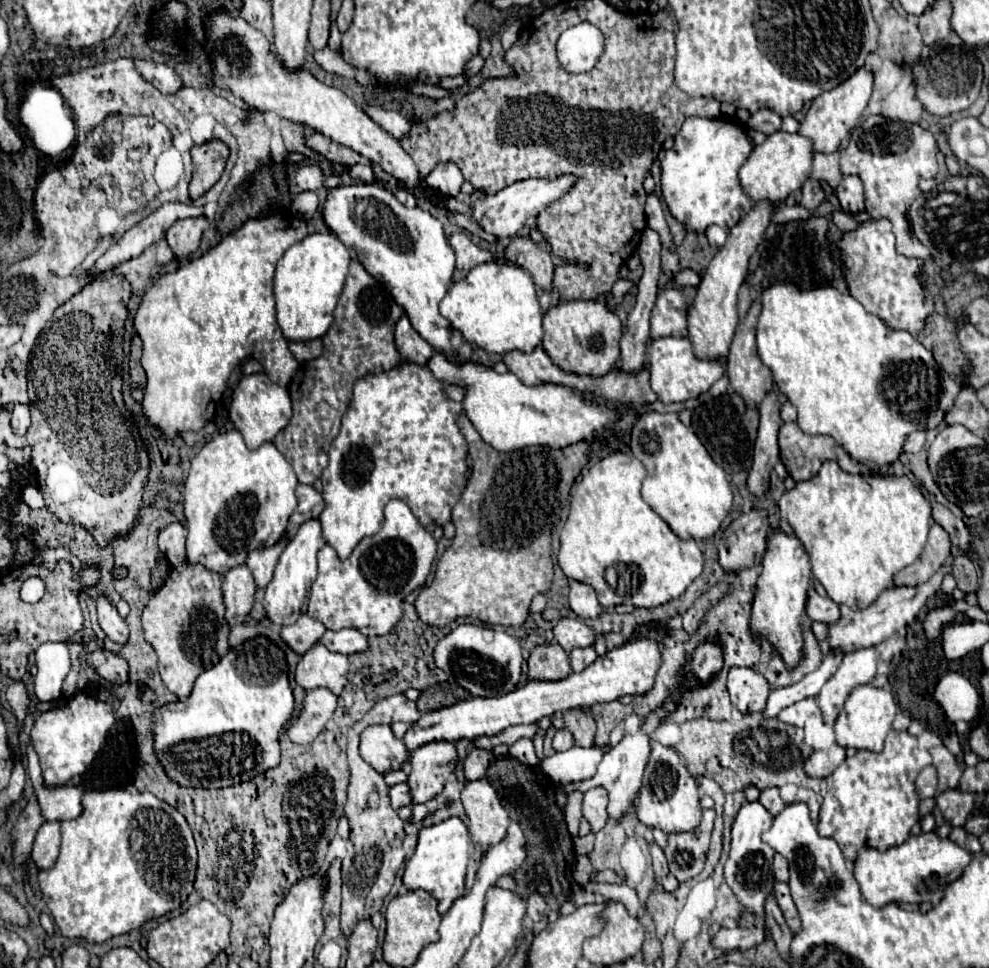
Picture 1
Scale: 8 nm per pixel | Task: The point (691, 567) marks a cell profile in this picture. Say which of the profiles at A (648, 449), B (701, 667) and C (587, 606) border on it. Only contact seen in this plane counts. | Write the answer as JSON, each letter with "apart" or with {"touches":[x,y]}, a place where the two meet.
{"A":{"touches":[650,505]},"B":"apart","C":{"touches":[594,591]}}

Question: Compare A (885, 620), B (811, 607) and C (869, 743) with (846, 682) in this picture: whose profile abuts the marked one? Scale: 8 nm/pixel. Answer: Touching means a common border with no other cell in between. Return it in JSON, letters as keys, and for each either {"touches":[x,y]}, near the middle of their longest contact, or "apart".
{"A":{"touches":[859,650]},"B":"apart","C":{"touches":[847,699]}}

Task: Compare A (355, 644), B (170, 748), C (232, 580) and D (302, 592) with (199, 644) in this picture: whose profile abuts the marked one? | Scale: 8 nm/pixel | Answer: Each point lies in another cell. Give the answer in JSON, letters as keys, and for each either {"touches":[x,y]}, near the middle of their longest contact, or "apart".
{"A":"apart","B":{"touches":[203,671]},"C":{"touches":[223,603]},"D":"apart"}

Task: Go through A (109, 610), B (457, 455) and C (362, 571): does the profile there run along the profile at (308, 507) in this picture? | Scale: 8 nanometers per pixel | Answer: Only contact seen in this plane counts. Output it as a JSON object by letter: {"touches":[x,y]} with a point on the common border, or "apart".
{"A":"apart","B":{"touches":[324,505]},"C":"apart"}

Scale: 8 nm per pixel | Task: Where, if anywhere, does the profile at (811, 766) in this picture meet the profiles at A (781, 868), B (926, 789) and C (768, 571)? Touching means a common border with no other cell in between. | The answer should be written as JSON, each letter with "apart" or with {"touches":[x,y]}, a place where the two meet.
{"A":"apart","B":"apart","C":"apart"}

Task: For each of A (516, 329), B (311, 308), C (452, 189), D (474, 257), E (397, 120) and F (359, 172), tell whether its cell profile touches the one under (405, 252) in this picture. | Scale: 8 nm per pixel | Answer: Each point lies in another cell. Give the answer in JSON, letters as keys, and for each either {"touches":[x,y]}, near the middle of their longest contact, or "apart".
{"A":{"touches":[448,319]},"B":{"touches":[342,241]},"C":"apart","D":{"touches":[454,257]},"E":"apart","F":{"touches":[364,182]}}

